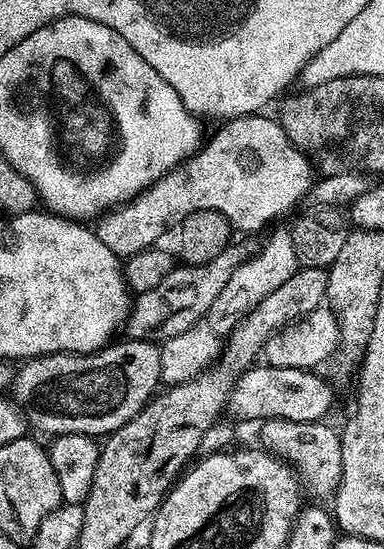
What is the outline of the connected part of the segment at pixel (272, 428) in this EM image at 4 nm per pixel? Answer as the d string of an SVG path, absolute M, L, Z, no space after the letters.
M267 419L259 427L261 429L260 446L289 465L296 476L300 490L306 496L309 494L313 498L310 500L313 501L325 501L336 495L343 473L341 436L336 426L328 427L327 424L328 422L325 421L312 423L311 421Z

